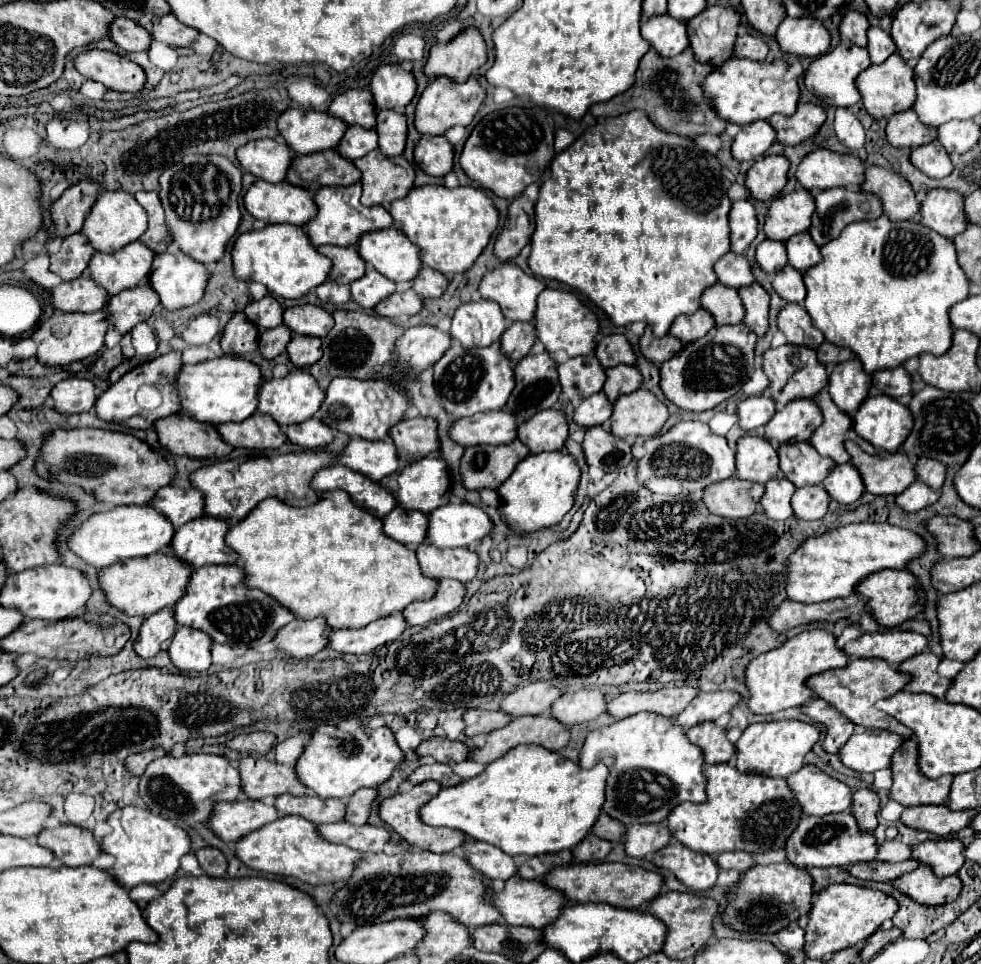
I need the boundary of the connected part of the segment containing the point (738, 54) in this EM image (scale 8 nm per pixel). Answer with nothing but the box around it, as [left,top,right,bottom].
[733,36,767,62]

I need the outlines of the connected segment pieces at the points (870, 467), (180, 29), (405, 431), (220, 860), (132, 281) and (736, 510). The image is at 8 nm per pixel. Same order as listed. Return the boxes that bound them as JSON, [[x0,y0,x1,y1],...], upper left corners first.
[[845,440,913,494],[153,14,199,48],[389,416,439,464],[195,846,227,876],[89,240,155,296],[703,476,763,520]]

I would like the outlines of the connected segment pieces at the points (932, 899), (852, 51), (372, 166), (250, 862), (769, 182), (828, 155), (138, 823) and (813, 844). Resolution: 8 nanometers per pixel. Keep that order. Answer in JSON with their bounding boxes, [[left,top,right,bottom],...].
[[893,864,961,904],[805,40,871,108],[353,150,413,206],[235,816,363,884],[745,156,789,202],[795,148,865,192],[101,806,191,888],[787,810,879,868]]

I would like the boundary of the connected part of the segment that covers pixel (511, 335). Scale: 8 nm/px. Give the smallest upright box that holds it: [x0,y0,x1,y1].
[499,322,535,364]

